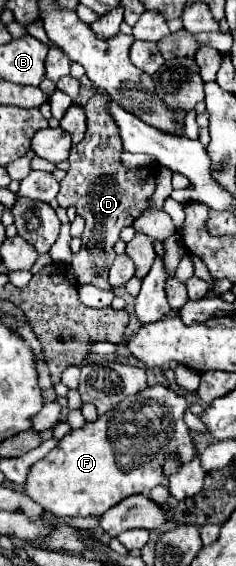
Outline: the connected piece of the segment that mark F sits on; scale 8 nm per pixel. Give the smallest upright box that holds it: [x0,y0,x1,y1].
[23,384,197,516]

